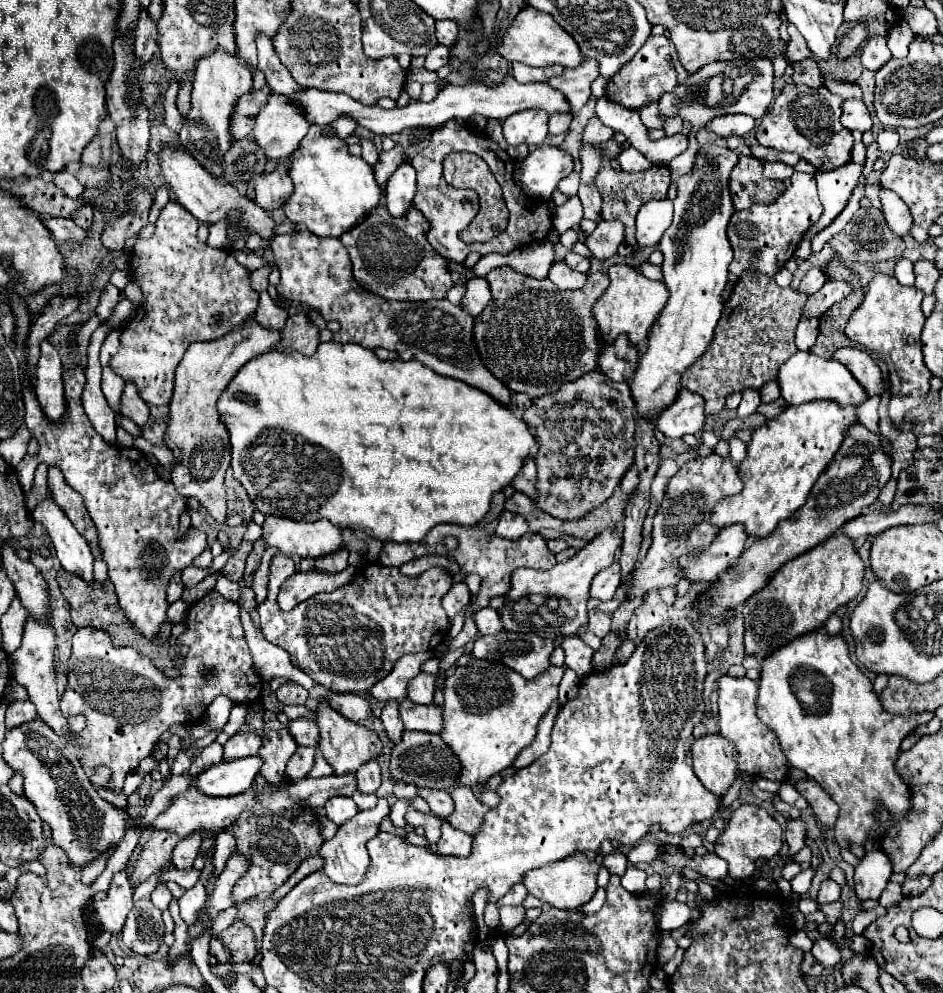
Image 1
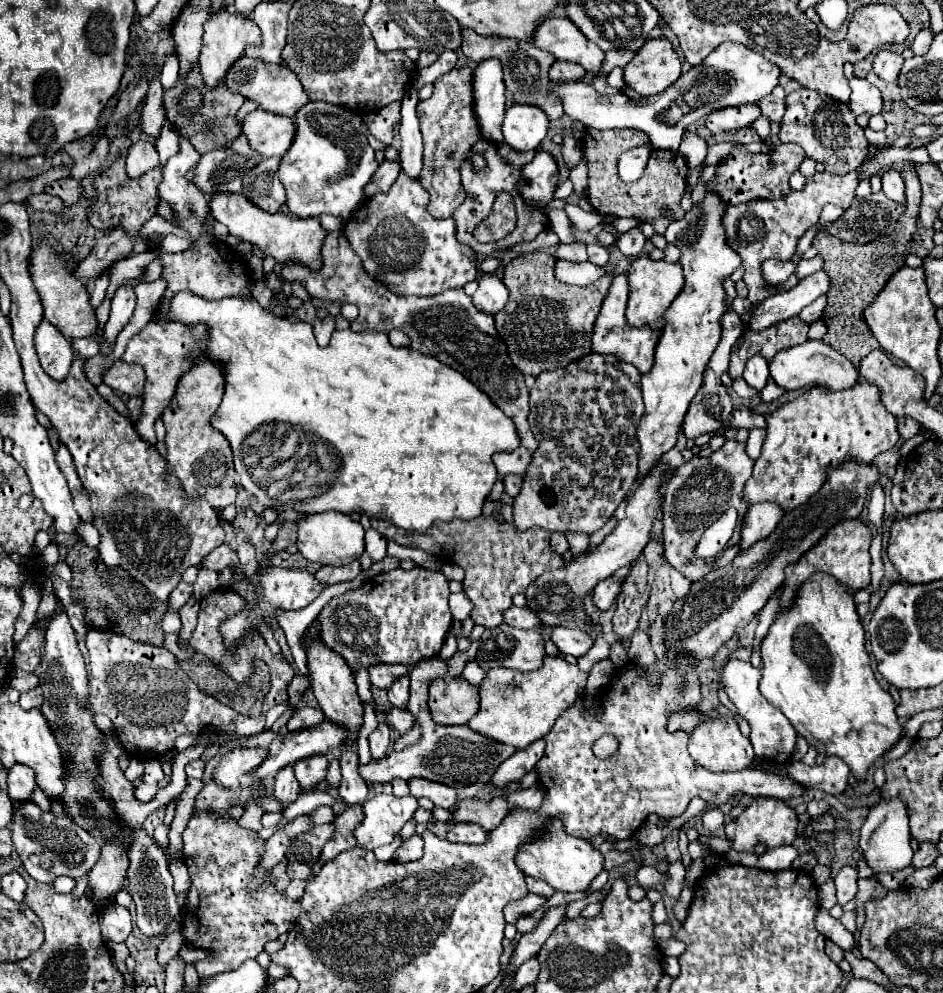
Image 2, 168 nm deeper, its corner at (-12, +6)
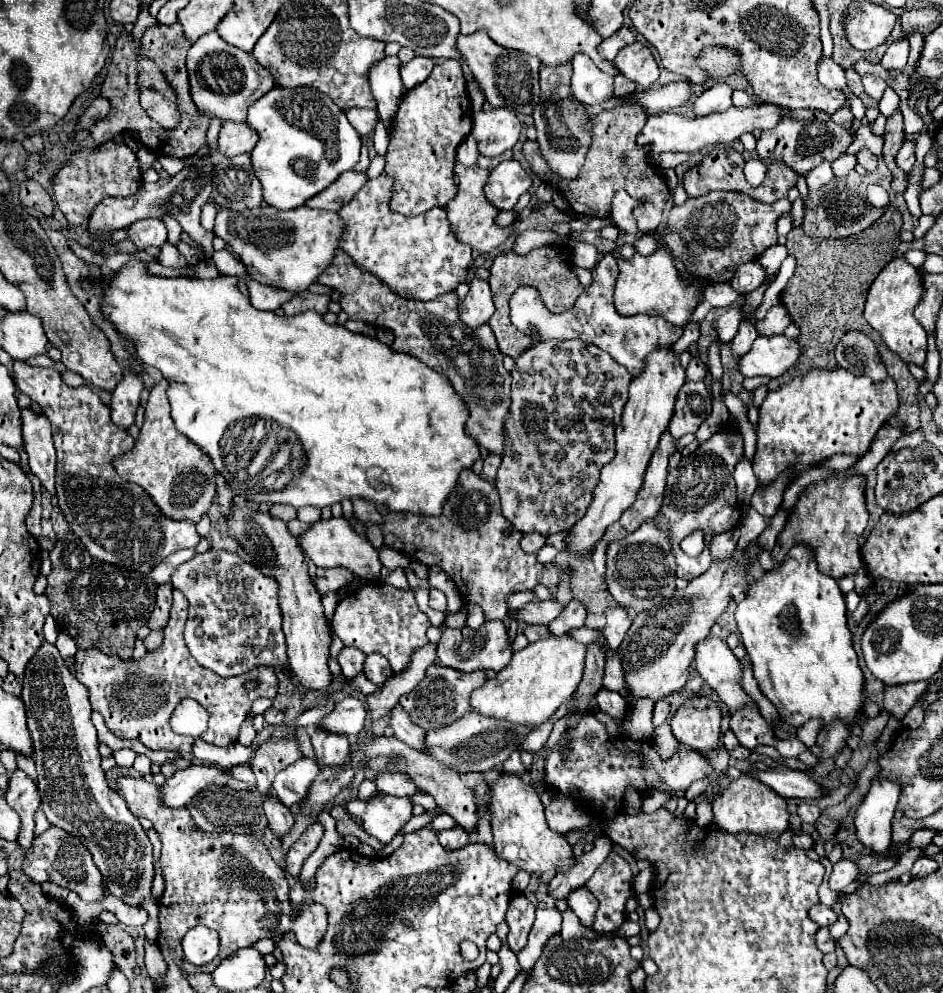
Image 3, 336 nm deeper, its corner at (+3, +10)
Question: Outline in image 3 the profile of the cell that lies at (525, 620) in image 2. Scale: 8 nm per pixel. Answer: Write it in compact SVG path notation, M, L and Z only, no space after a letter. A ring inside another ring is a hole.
M535 599L533 603L525 605L523 609L519 609L513 617L517 621L523 623L541 623L541 625L549 625L553 619L559 617L559 613L565 609L565 605L561 605L557 599L549 599L549 601L539 601Z

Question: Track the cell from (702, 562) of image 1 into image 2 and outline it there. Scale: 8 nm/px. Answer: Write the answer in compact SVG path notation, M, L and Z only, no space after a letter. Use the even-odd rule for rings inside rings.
M758 503L748 507L748 513L742 523L742 539L738 543L740 553L750 549L754 543L764 539L766 535L770 535L776 529L782 515L784 511L780 511L780 507L772 503Z

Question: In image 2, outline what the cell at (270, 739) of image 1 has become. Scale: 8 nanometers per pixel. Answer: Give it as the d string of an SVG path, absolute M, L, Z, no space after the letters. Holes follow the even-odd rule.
M292 765L282 767L276 775L274 775L274 795L282 801L282 803L292 803L300 793L300 785L298 779L294 775Z

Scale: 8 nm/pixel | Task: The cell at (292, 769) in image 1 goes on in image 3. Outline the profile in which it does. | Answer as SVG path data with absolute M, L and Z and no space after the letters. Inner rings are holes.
M305 757L301 759L301 763L293 763L293 767L287 767L285 771L277 773L277 779L273 781L273 791L283 805L291 807L305 797L317 773L319 773L319 767L315 759Z

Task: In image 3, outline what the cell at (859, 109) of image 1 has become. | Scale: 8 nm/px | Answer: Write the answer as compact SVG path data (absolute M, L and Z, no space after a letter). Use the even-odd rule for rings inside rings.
M821 57L819 59L819 67L817 67L817 75L821 85L829 87L829 89L845 89L847 87L847 79L845 79L845 71L843 67L835 65L831 57Z

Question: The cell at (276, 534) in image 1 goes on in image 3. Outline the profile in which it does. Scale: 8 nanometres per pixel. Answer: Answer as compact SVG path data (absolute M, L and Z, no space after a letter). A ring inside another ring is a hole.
M345 517L317 521L309 531L305 531L299 537L299 541L301 541L305 555L317 567L345 567L351 573L359 575L363 581L373 581L373 579L377 581L379 579L379 571L383 567L383 563L379 561L379 551L365 537L355 533L355 529L349 525L349 521Z

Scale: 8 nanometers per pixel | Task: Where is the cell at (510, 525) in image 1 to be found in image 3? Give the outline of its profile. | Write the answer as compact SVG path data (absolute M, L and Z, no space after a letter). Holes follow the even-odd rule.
M573 339L573 341L539 341L535 345L531 345L527 351L523 351L517 359L515 365L511 369L511 407L509 413L503 421L503 435L505 435L505 453L503 453L503 461L497 469L497 477L495 477L495 487L499 491L499 499L501 499L501 511L505 515L505 519L517 527L517 531L521 533L529 533L529 531L537 531L541 535L551 535L551 533L559 533L559 531L567 531L567 527L573 527L573 523L577 523L577 519L581 519L581 513L585 515L585 507L589 505L589 495L593 493L593 487L597 485L599 479L599 471L605 463L609 463L609 459L613 459L615 455L615 425L621 417L621 411L627 403L627 387L631 383L631 375L629 371L625 371L625 367L621 367L617 361L611 359L609 353L581 343L581 339Z

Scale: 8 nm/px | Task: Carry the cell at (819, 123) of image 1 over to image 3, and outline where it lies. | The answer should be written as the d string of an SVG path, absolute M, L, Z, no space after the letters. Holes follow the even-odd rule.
M793 111L785 123L779 123L773 131L763 131L761 137L757 139L757 153L763 161L769 163L785 163L799 175L809 173L813 167L817 167L823 161L835 161L837 155L845 153L845 149L851 145L853 135L831 121L831 115L821 113L821 111ZM797 143L799 143L799 153L797 153Z

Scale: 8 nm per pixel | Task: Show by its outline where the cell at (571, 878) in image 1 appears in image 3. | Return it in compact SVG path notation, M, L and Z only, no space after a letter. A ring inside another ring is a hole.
M505 771L497 773L495 781L489 781L491 797L487 801L487 813L491 823L491 833L495 839L497 857L513 863L517 869L541 875L545 871L563 871L573 863L573 849L563 835L557 835L545 823L545 813L541 807L539 793L535 787L517 775Z

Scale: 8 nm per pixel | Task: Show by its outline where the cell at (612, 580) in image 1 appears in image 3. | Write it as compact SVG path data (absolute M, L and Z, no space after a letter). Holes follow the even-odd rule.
M571 601L565 607L565 611L553 623L549 623L549 633L563 635L571 629L579 629L585 625L585 617L587 617L587 609L579 601Z

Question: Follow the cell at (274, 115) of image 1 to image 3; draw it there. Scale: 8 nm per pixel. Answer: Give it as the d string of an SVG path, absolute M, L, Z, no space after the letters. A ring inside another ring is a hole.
M223 123L219 131L219 151L225 157L249 153L255 141L257 141L257 135L253 135L253 131L245 127L245 123Z

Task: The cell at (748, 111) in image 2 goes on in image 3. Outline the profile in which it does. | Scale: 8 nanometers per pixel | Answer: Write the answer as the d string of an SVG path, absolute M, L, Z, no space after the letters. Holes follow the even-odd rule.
M715 83L711 89L705 89L693 103L697 107L697 115L711 115L711 113L721 113L727 111L731 103L731 93L733 89L727 83Z

